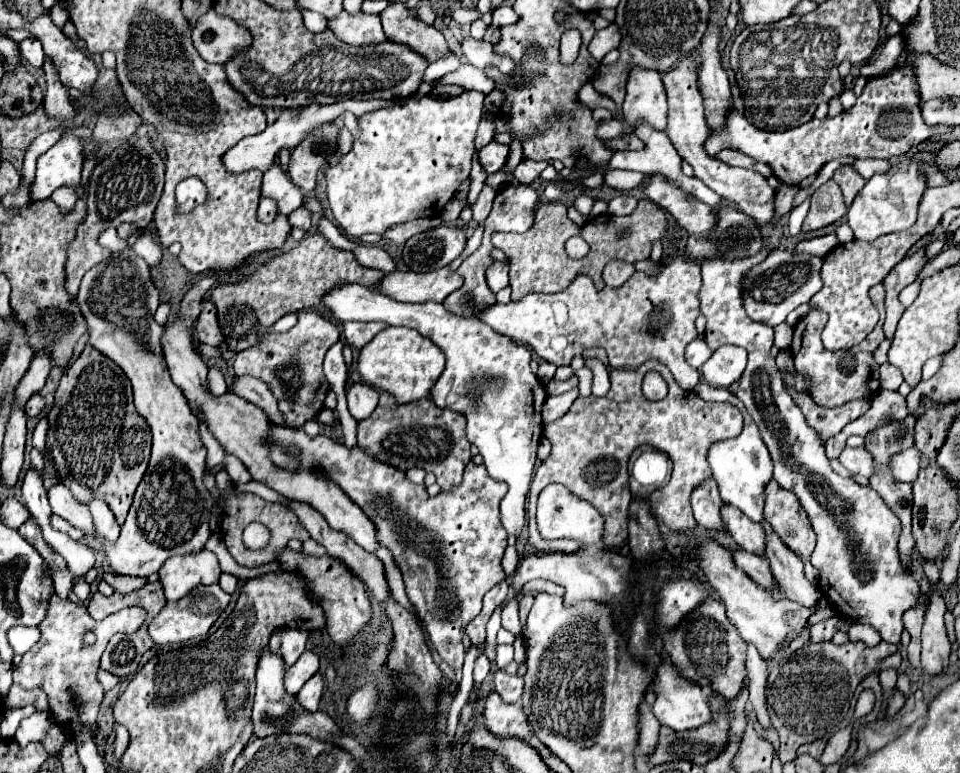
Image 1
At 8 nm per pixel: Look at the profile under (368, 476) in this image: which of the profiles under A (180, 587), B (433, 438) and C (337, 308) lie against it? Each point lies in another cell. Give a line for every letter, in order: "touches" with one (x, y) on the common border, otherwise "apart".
A: apart
B: touches (380, 461)
C: touches (501, 499)

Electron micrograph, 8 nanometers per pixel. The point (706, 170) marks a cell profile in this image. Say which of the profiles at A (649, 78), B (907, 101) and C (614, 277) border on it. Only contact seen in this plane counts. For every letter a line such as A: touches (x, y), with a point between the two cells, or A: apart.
A: touches (667, 101)
B: touches (705, 149)
C: apart

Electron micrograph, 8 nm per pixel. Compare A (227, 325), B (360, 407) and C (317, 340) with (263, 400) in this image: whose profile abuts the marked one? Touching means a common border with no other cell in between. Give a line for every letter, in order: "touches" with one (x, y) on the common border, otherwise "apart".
A: apart
B: apart
C: touches (271, 392)

